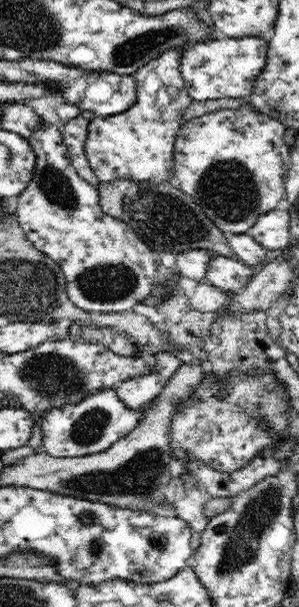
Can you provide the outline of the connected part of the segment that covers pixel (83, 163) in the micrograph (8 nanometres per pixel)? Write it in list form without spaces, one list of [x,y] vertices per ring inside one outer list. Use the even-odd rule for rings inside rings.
[[[78,116],[63,124],[60,130],[63,135],[63,142],[68,147],[68,154],[72,160],[72,165],[79,172],[82,179],[85,179],[88,184],[96,186],[100,181],[89,166],[89,161],[85,154],[85,141],[89,123],[90,119]]]

